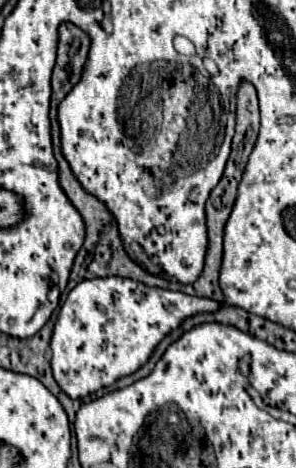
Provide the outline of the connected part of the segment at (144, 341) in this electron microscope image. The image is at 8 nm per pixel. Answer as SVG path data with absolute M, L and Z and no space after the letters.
M97 277L77 283L67 301L61 307L61 319L57 317L53 337L51 337L51 369L57 385L71 399L83 399L97 393L103 387L113 385L117 379L127 377L141 369L153 355L159 341L173 329L177 329L185 319L197 313L215 312L220 304L213 299L185 295L181 291L165 291L159 287L147 287L139 281L125 277Z

